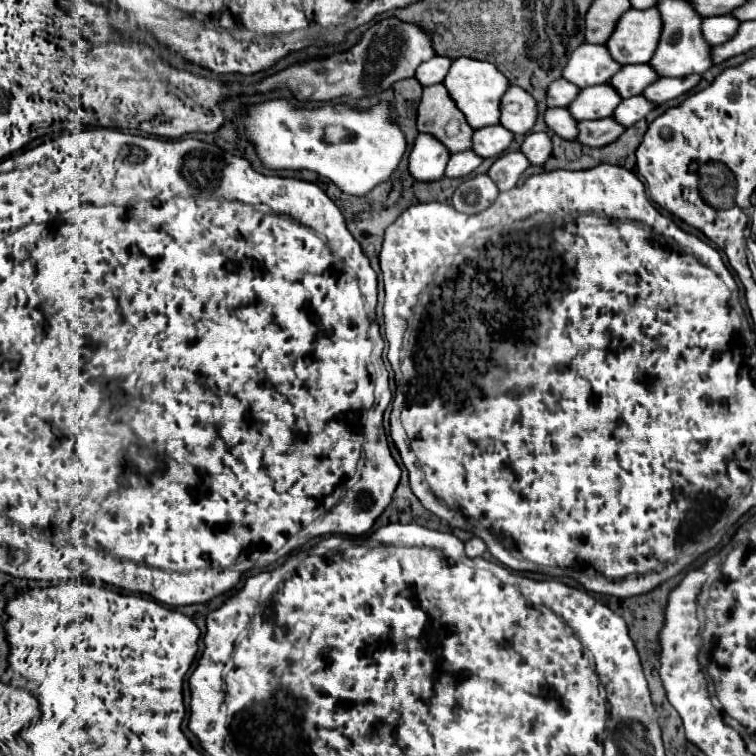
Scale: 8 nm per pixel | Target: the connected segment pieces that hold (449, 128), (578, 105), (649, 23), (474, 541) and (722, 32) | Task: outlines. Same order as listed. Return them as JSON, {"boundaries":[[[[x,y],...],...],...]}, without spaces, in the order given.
{"boundaries":[[[[443,83],[423,89],[417,111],[417,129],[421,133],[435,135],[451,153],[471,149],[471,139],[475,133],[465,115],[457,109],[455,101],[451,101]]],[[[603,83],[597,87],[581,89],[577,101],[573,101],[569,111],[577,121],[603,119],[603,117],[611,117],[619,103],[621,103],[621,95],[617,93],[617,89],[613,89],[613,85],[609,83]]],[[[629,9],[619,19],[613,37],[607,41],[607,49],[613,53],[613,59],[623,65],[649,63],[657,49],[661,29],[663,21],[659,9]]],[[[471,537],[469,541],[465,541],[465,553],[467,553],[469,557],[479,557],[479,555],[483,555],[485,549],[487,549],[487,547],[485,547],[483,539],[479,539],[479,537]]],[[[731,15],[707,17],[705,19],[705,39],[711,45],[723,45],[737,33],[739,25],[741,25],[741,21]]]]}

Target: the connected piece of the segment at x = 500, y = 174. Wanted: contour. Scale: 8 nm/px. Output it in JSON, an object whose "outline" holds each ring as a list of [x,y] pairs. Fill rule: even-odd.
{"outline":[[[521,151],[505,153],[505,155],[501,155],[501,157],[493,163],[493,167],[487,171],[487,175],[495,181],[495,185],[497,185],[501,191],[509,191],[509,189],[513,189],[513,187],[519,183],[523,171],[525,171],[529,165],[531,165],[529,159],[527,159]]]}

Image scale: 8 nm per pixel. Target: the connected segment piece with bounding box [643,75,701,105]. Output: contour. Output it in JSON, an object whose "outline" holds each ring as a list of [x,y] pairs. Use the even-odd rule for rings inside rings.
{"outline":[[[685,75],[685,77],[661,77],[653,85],[649,85],[643,95],[655,101],[657,105],[677,99],[685,93],[689,93],[697,83],[701,81],[701,75]]]}

